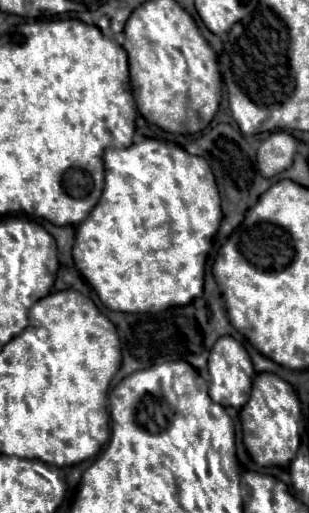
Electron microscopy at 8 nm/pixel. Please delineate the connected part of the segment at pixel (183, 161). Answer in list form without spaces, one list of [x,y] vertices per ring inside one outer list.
[[[135,134],[129,148],[105,150],[103,196],[77,226],[73,260],[81,276],[111,310],[161,312],[171,306],[185,306],[203,294],[207,254],[221,220],[221,198],[209,164],[177,144]]]

